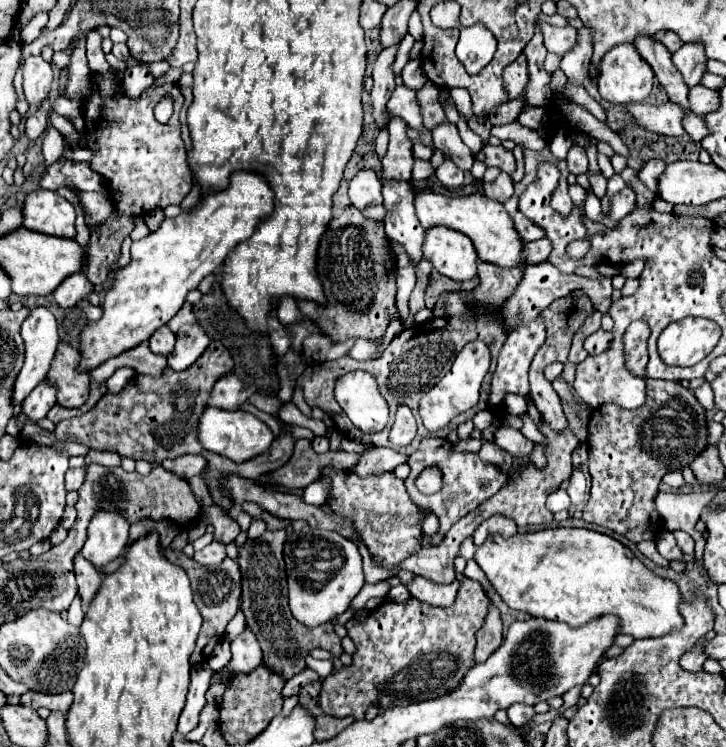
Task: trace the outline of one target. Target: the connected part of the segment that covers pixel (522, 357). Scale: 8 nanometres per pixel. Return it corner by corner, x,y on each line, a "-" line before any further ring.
537,316
535,320
531,320
529,324
521,324
517,326
507,342
503,344
503,348
499,350
499,356
497,356
497,370
493,372
493,380
491,380
491,394
489,394
489,410
493,414
501,414
503,408
505,408
505,396
507,394
519,394
519,396
527,396
529,394
529,378
527,378
527,372
529,372
529,366
531,366
531,360
535,356
535,352
543,346
545,342
545,324
543,324
543,318

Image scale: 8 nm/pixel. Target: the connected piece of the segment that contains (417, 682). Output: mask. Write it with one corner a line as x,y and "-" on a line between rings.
461,580
457,598
451,606
431,606
427,602
419,602
417,598
409,598
403,604
393,600
383,600
379,608
371,610
363,620
351,618
347,622
347,634
355,642
353,662
351,666
343,666
339,672
333,670
323,680
323,690
319,696
321,710
335,716
345,718
353,716
355,720
363,720
369,706
405,706
411,702
423,702
441,698
459,688
467,670
475,664
473,650
475,650
475,634
483,626
485,616
489,612
489,598
485,596
481,584
477,580

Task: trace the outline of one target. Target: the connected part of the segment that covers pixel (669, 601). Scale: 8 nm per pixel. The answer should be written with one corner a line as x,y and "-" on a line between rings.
549,528
527,534
515,534
511,538
487,536
487,540
477,546
475,562
485,572
487,580
501,596
501,600
519,612
527,612
535,618
559,620
573,628
587,624
603,614
615,614
621,618
621,632
633,638
653,638
663,636
673,628
681,628
683,620
679,614
681,594
675,582
655,576
647,566
643,566
633,552
611,536
585,528

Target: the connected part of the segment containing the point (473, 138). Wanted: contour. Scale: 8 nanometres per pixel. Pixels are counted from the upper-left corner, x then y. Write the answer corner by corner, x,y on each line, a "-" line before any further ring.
459,119
456,126
465,145
469,147
473,154
477,154
482,148
481,138
473,133
467,123
462,119

